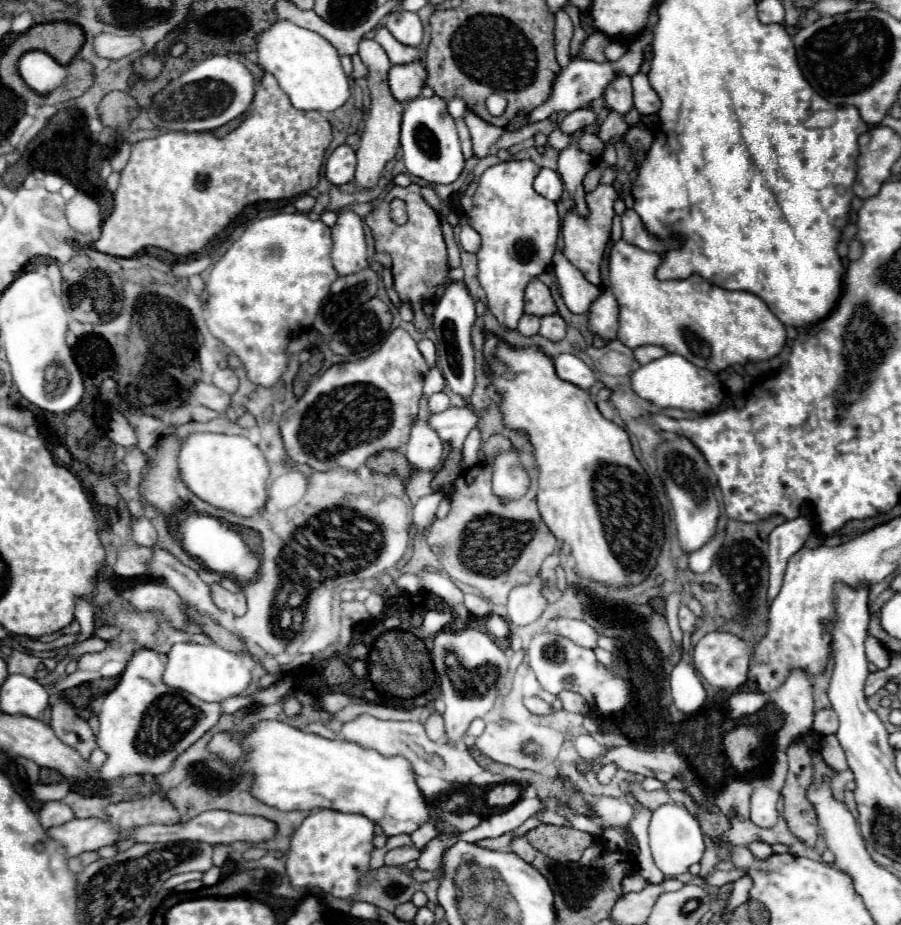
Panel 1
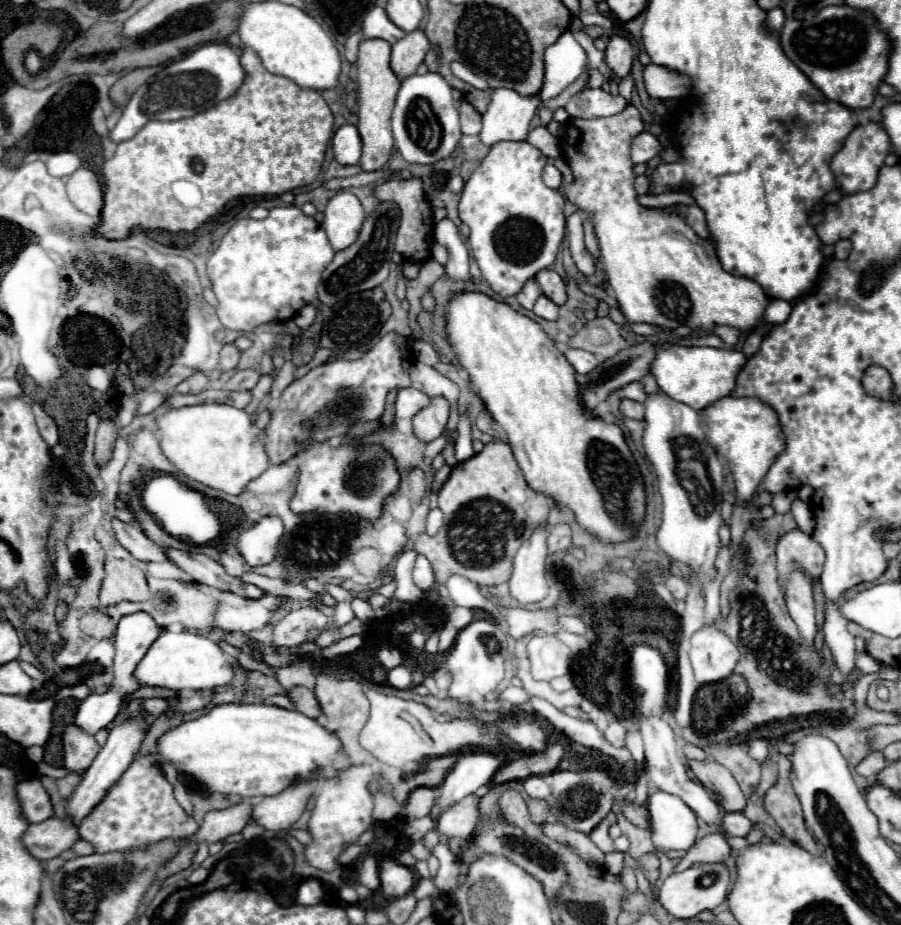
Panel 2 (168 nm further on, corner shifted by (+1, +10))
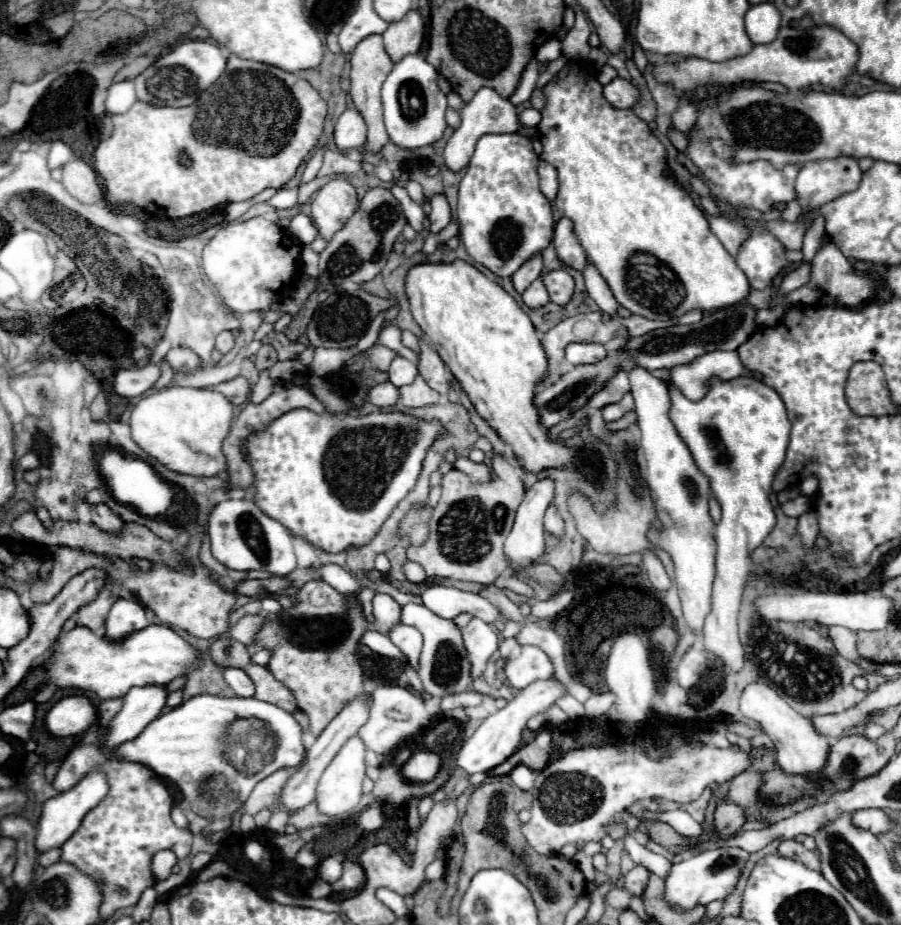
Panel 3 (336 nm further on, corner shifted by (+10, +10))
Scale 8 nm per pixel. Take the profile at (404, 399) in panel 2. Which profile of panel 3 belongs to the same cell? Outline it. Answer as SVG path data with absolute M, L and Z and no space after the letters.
M390 381L376 385L370 393L368 393L368 401L374 403L376 407L394 407L398 403L398 387L394 387Z

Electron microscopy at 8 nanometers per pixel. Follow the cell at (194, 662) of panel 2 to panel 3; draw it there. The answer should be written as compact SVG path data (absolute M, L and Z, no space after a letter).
M148 625L124 641L110 641L94 635L86 627L74 627L56 639L56 649L46 663L46 673L60 689L82 689L98 695L98 699L114 699L124 697L132 687L168 685L176 677L188 677L198 665L200 649L166 625Z

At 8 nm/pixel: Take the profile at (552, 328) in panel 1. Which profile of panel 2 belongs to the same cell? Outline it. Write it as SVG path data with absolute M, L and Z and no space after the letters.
M541 295L541 297L535 301L535 307L533 307L533 313L535 313L535 315L539 315L539 317L543 317L543 319L549 319L549 321L557 319L557 311L559 311L559 307L557 307L551 299L547 299L545 295Z

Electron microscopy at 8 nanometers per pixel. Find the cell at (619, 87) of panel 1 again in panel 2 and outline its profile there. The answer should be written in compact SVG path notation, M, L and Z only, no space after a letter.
M611 35L607 41L607 65L617 77L625 77L631 73L631 63L633 63L633 47L627 37L621 35Z

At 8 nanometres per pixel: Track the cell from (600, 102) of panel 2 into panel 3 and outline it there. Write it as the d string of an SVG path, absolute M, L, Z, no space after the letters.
M616 77L616 79L612 79L604 87L604 97L606 97L606 101L612 107L628 109L628 107L632 107L640 99L640 93L638 93L638 89L630 81L624 81L624 79Z

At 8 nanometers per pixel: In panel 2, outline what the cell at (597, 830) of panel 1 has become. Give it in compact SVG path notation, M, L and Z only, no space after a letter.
M531 775L531 777L523 779L523 787L525 787L527 795L533 797L533 799L547 799L547 797L551 795L551 789L549 789L549 785L543 781L541 775Z

